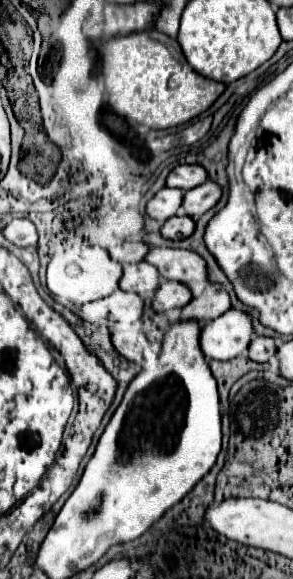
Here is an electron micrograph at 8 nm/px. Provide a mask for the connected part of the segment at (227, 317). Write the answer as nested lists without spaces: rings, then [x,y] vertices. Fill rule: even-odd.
[[[230,308],[228,312],[224,312],[220,318],[208,322],[202,326],[202,334],[200,334],[200,348],[204,352],[204,356],[208,360],[232,360],[238,354],[248,350],[248,344],[252,340],[254,328],[252,328],[252,318],[248,312],[242,310],[234,310]]]

